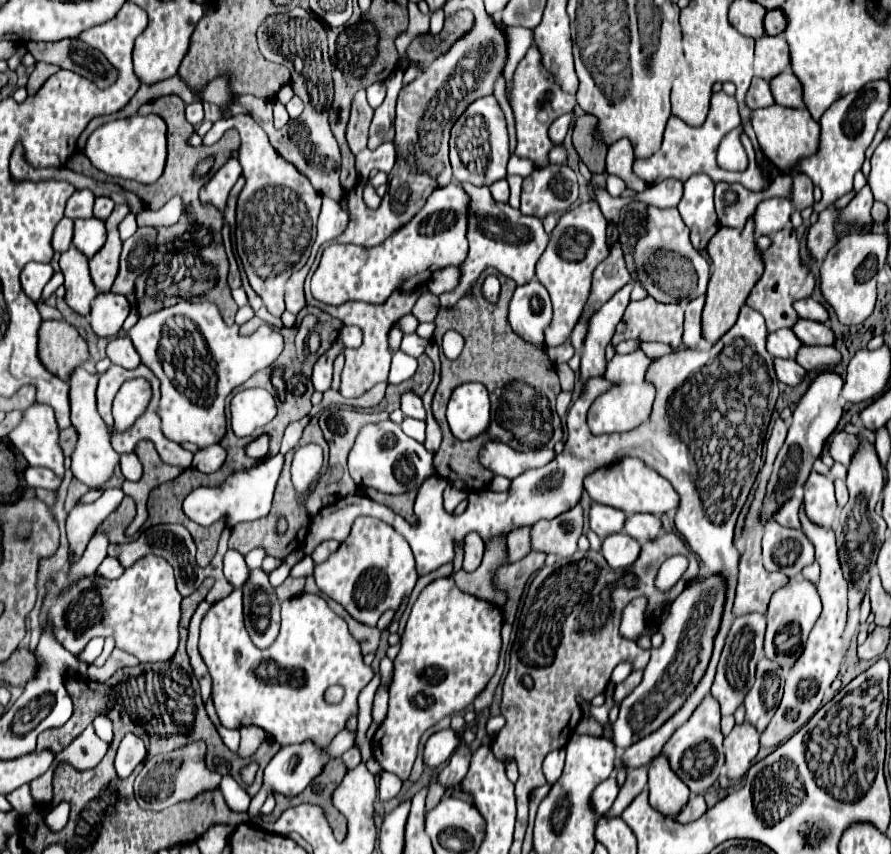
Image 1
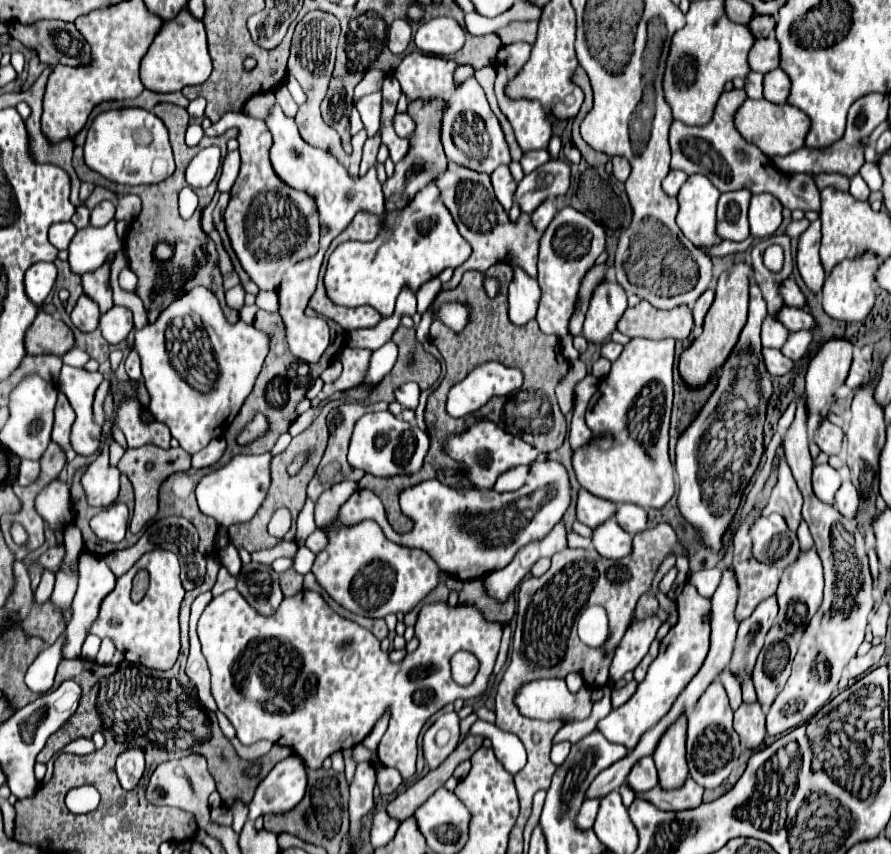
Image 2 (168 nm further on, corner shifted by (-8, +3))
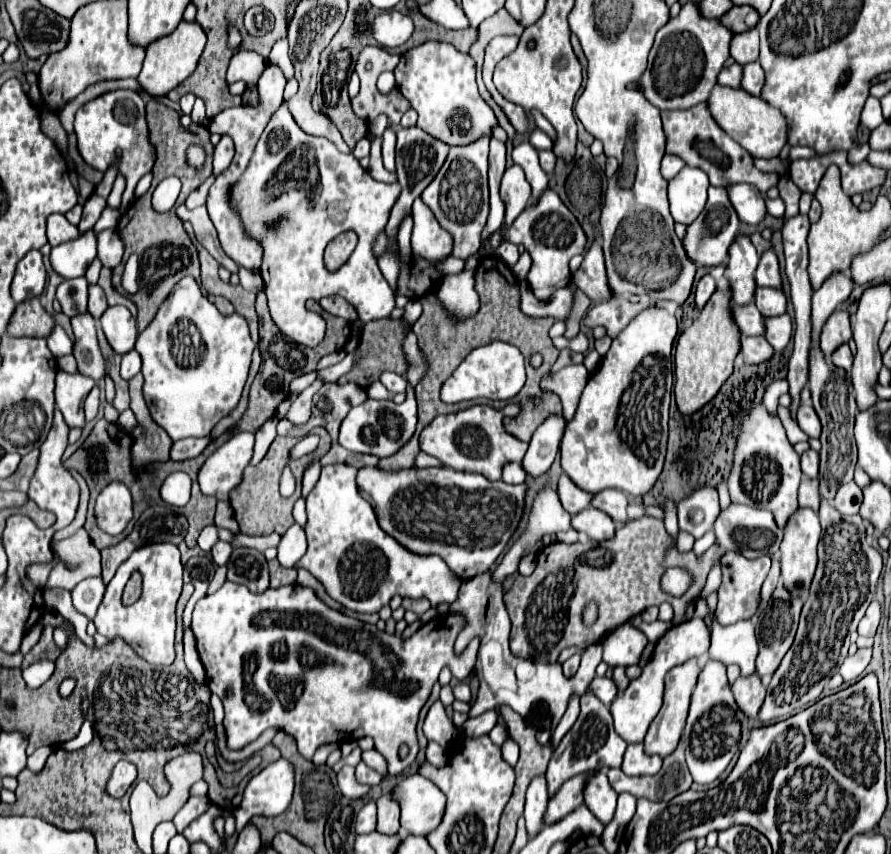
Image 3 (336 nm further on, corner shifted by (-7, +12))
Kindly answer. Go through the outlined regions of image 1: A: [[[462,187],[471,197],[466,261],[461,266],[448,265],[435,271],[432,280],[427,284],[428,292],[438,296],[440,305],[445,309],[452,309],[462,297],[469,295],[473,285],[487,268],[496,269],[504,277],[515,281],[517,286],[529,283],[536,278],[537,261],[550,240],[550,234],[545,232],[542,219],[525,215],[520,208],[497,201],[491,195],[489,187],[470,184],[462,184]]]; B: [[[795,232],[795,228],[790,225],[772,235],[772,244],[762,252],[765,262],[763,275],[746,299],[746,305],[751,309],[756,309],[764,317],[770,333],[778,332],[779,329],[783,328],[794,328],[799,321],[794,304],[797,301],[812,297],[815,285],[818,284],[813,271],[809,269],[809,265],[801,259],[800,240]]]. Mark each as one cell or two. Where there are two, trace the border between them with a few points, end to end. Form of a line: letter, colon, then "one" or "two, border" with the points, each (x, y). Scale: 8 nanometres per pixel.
A: two, border (460, 266), (461, 279), (456, 286), (452, 290), (438, 296)
B: one

